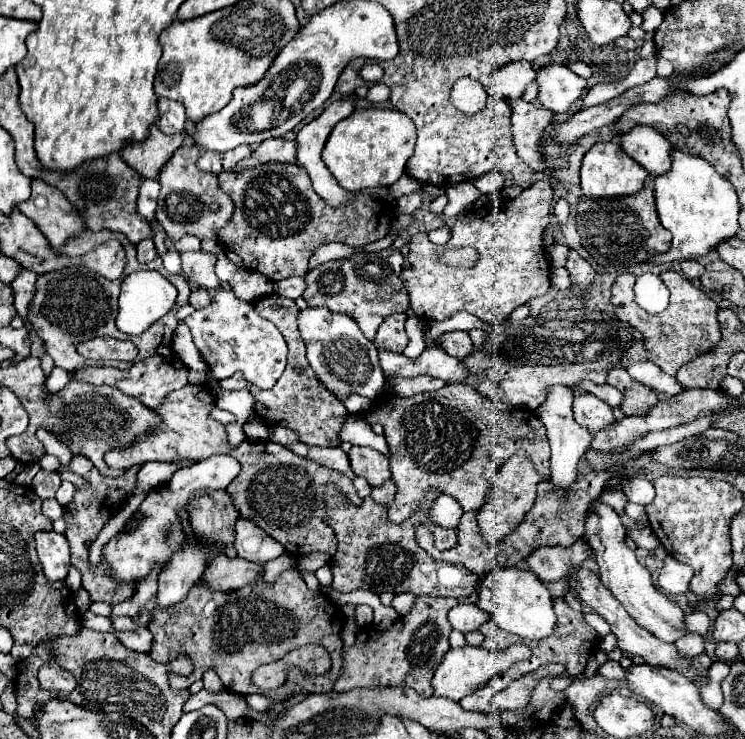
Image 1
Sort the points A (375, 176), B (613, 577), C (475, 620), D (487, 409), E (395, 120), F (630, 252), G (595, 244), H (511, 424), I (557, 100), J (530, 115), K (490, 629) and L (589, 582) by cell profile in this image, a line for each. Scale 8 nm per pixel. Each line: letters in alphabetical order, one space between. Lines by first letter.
A E
B
C
D H
F G
I
J
K
L

